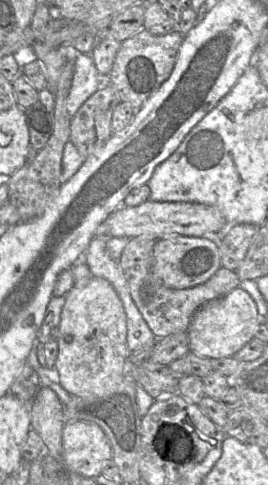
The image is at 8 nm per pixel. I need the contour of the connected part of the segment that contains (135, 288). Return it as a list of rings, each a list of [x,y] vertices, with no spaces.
[[[137,236],[128,240],[119,265],[128,282],[130,295],[143,316],[145,322],[157,339],[172,334],[187,332],[193,314],[206,302],[220,298],[240,286],[240,280],[235,270],[220,267],[203,284],[185,288],[171,289],[154,279],[152,276],[153,248],[156,239],[147,236]]]

